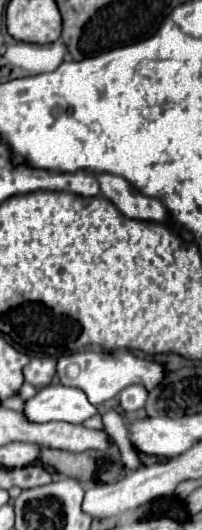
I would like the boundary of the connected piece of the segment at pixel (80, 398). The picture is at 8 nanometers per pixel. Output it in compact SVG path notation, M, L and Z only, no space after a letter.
M47 385L37 391L35 397L27 399L23 405L23 415L31 423L47 421L65 421L65 423L83 423L93 417L97 409L87 403L83 391L63 385Z

